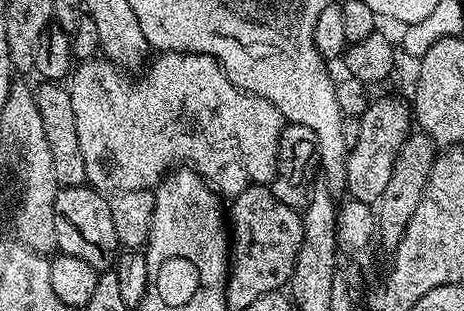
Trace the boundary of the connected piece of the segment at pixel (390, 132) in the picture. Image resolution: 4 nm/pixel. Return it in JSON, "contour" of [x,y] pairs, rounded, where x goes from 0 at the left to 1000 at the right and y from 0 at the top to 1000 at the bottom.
{"contour":[[[810,318],[793,334],[789,363],[774,370],[772,453],[752,482],[744,518],[746,614],[756,637],[810,659],[823,633],[862,473],[892,408],[888,347],[862,318]]]}

